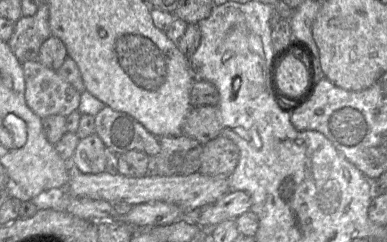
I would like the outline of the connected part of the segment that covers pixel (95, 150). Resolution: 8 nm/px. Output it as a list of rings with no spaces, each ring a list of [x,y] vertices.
[[[93,133],[80,139],[70,160],[70,166],[82,173],[98,174],[106,169],[105,144]]]

